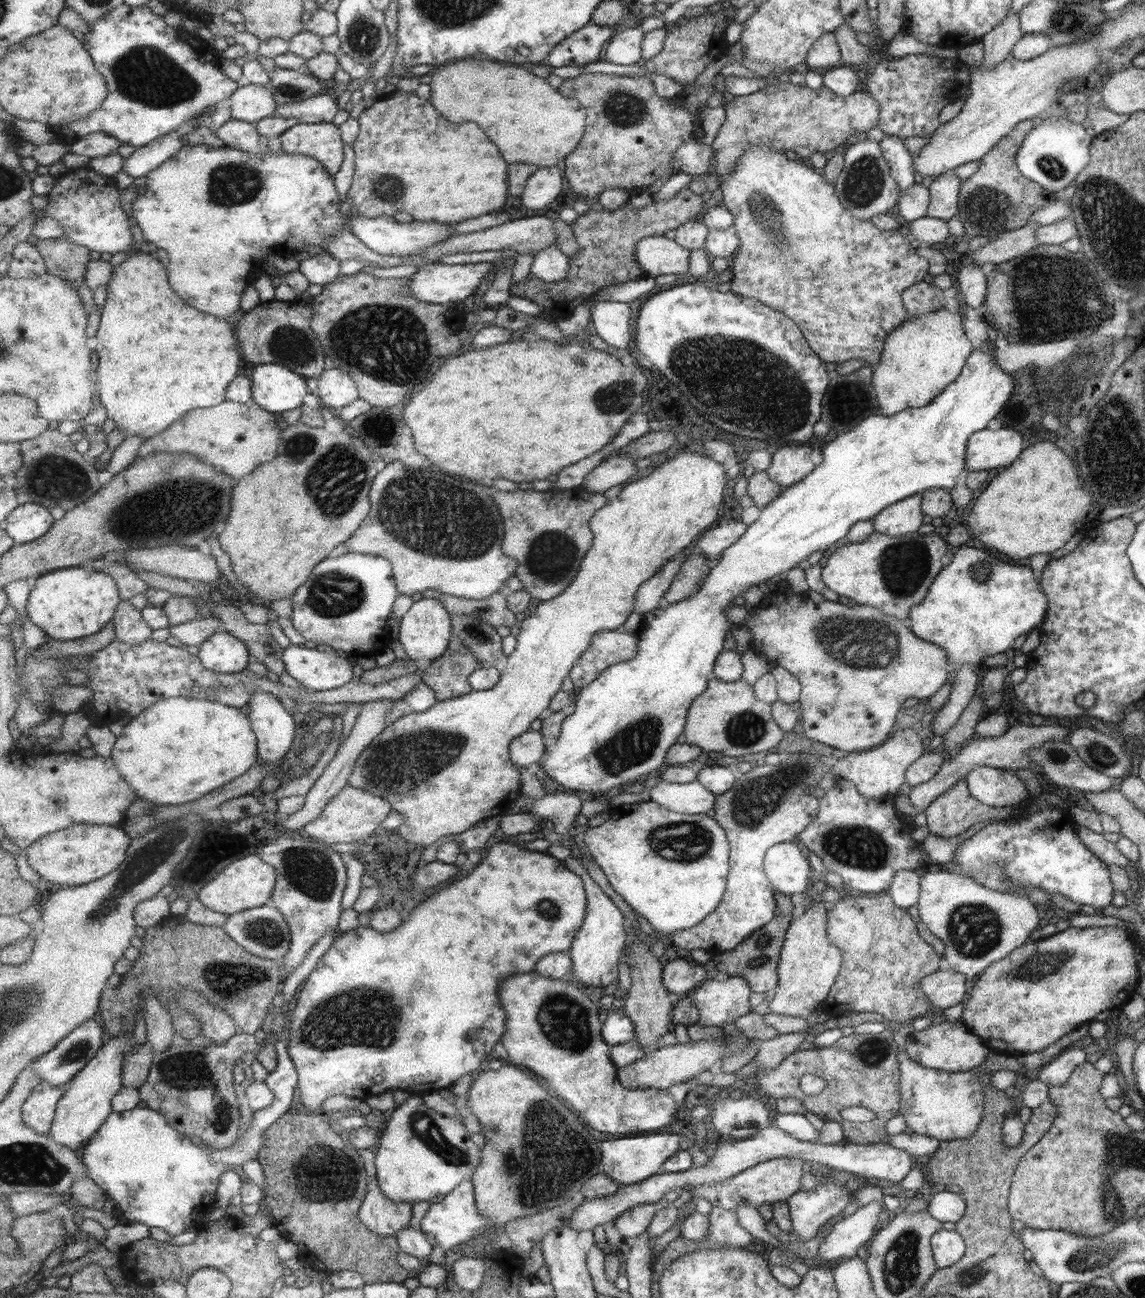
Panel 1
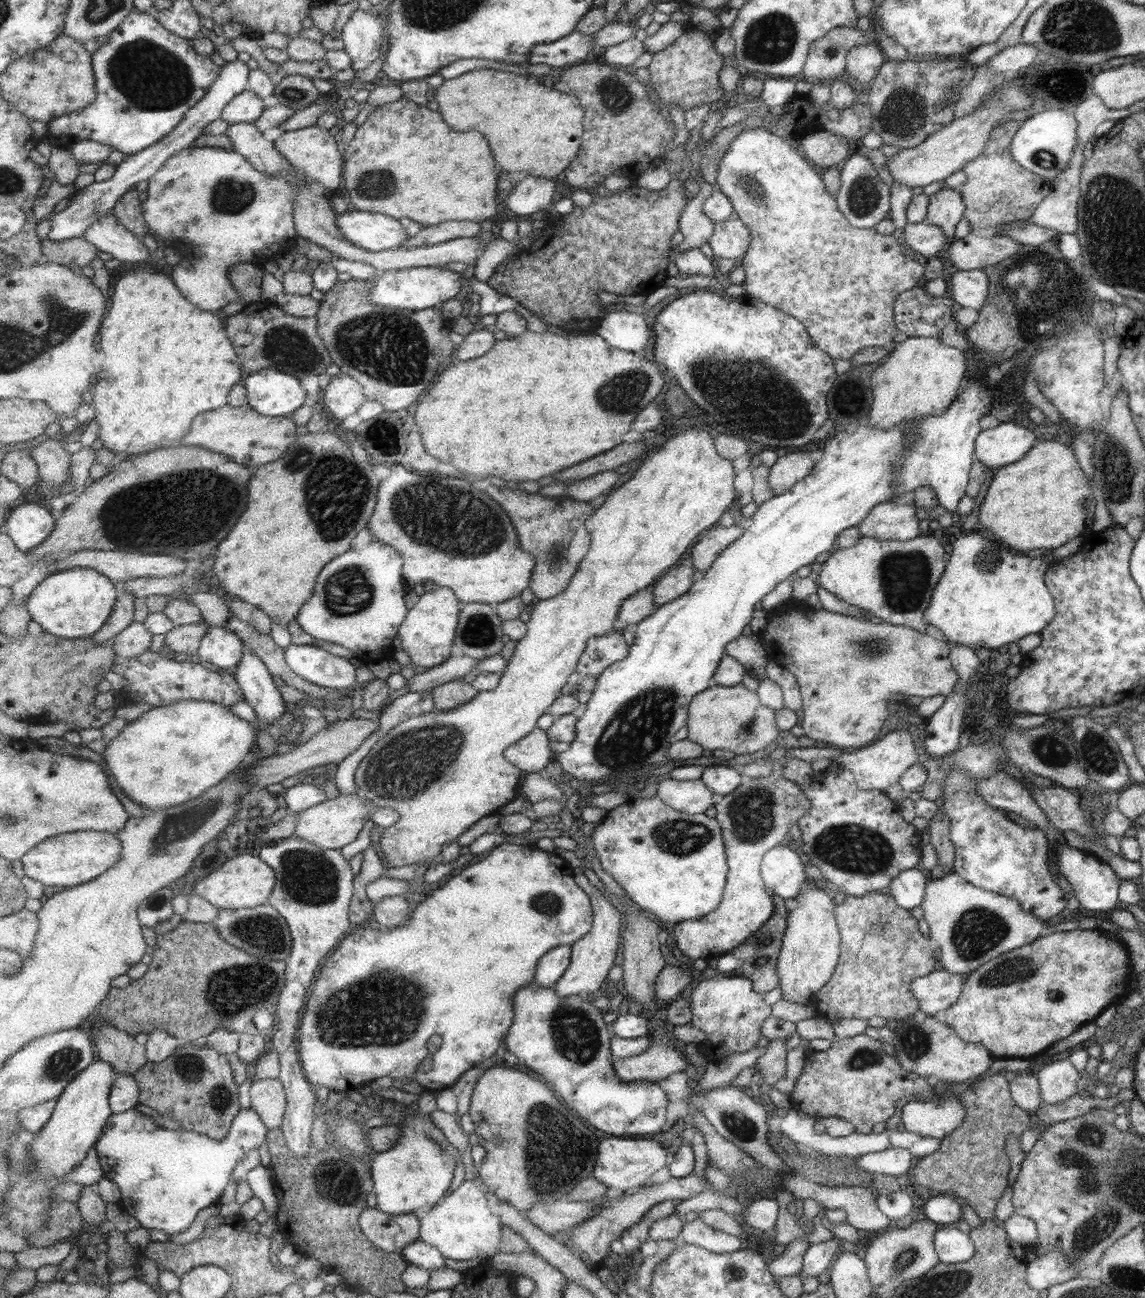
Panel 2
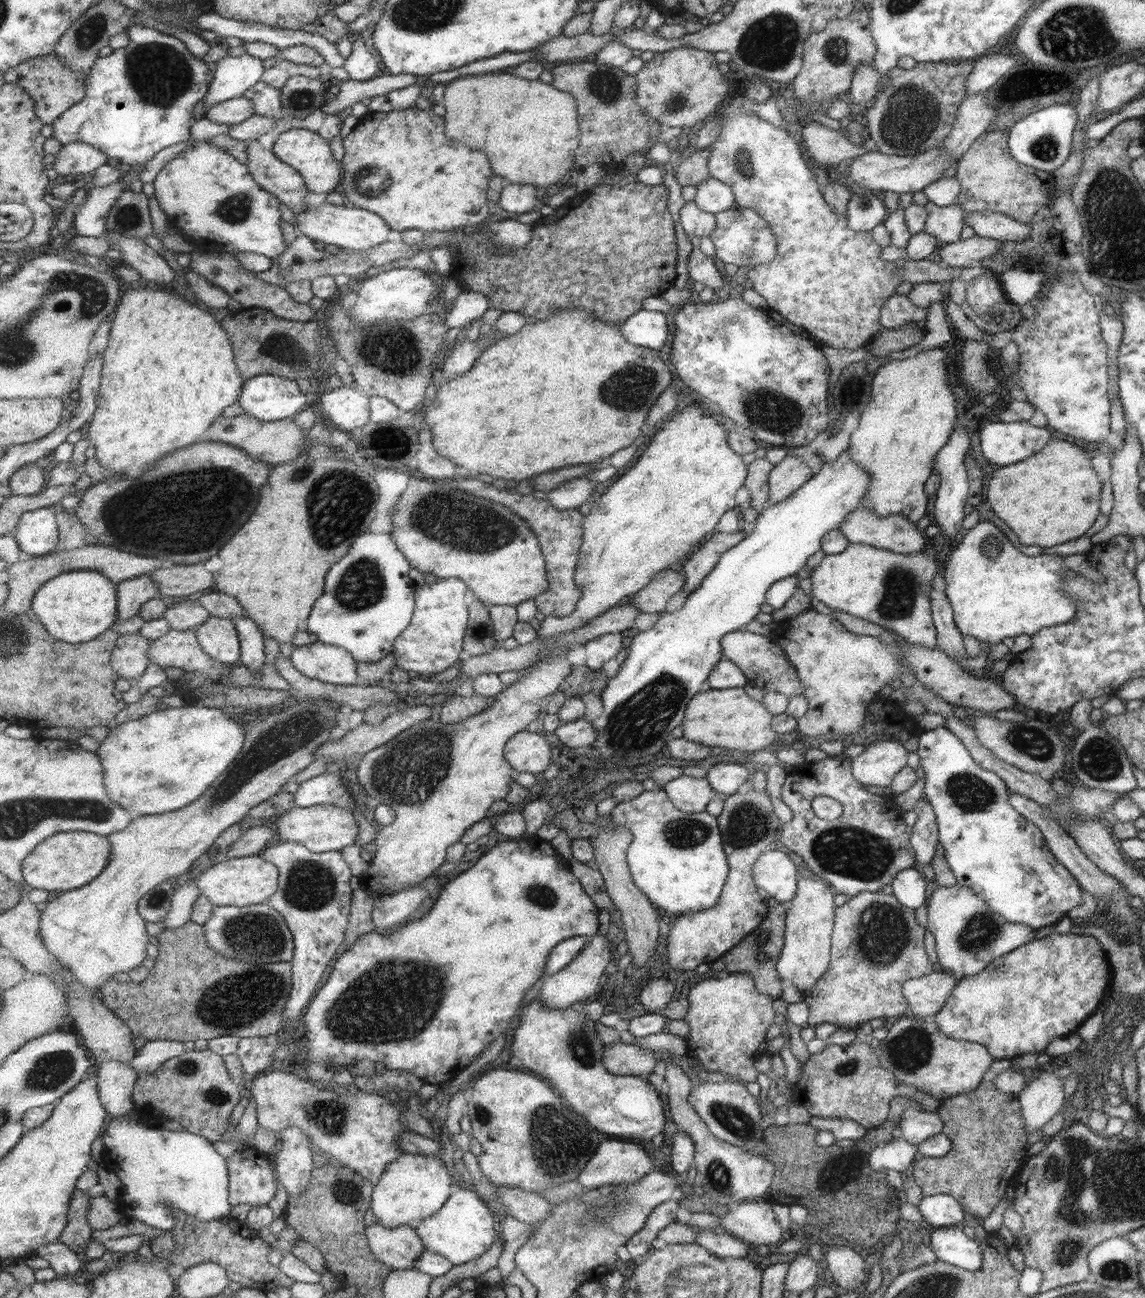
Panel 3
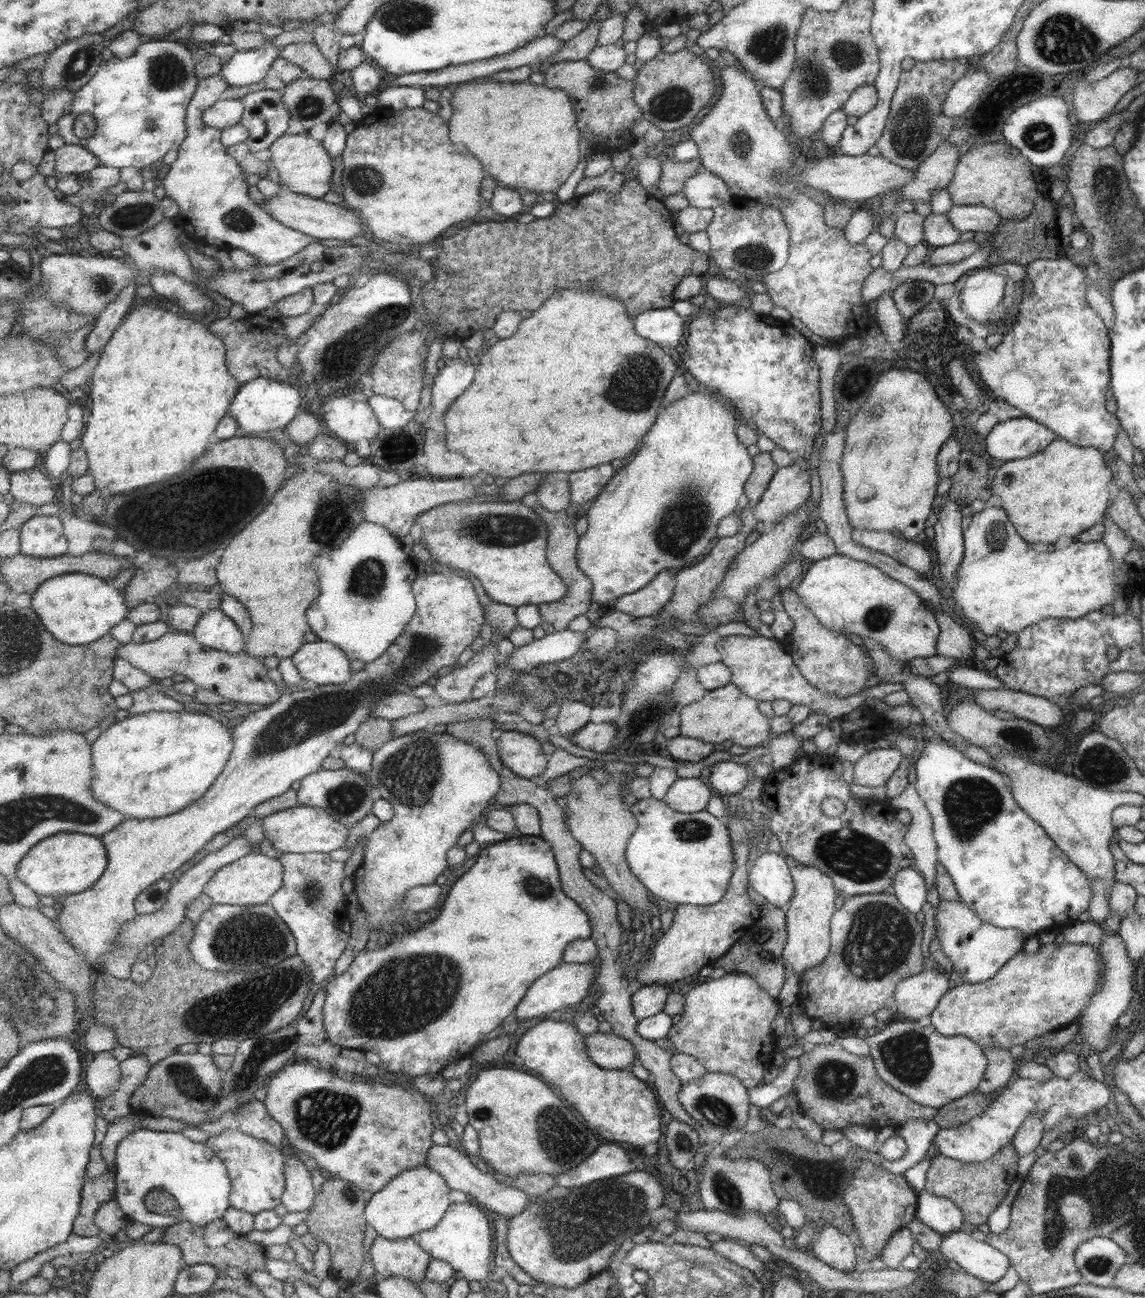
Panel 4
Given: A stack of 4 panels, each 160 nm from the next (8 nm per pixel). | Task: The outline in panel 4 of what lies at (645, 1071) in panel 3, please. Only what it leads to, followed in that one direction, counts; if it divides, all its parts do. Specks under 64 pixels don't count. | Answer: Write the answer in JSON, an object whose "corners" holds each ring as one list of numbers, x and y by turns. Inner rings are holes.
{"corners":[[597,1032,595,1035,585,1036,585,1042,591,1060,601,1068,625,1070,637,1063,635,1046,629,1040,613,1033]]}

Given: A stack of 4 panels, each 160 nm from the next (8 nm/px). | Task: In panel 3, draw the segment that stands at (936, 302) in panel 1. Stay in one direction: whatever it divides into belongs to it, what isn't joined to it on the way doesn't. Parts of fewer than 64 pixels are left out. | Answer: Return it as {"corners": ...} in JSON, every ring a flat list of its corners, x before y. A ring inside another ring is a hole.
{"corners":[[894,293,883,303,879,313,879,322,885,329,895,329,916,322,925,326,927,308,914,305,906,295]]}

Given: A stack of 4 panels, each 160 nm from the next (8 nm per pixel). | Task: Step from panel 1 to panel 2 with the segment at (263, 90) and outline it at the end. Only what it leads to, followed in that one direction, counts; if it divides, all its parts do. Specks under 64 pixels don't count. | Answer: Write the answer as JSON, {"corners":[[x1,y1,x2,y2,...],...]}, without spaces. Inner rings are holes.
{"corners":[[246,91,224,108,222,119,229,124,255,123,261,119,265,109,263,98]]}

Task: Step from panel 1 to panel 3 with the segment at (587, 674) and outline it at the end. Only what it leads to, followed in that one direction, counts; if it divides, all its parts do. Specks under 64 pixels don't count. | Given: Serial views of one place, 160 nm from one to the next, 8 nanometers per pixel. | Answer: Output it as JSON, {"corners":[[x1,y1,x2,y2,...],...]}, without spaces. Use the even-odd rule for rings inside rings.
{"corners":[[605,633,584,645,586,666,591,671,603,669,603,664,613,660,623,648,623,636,620,633]]}

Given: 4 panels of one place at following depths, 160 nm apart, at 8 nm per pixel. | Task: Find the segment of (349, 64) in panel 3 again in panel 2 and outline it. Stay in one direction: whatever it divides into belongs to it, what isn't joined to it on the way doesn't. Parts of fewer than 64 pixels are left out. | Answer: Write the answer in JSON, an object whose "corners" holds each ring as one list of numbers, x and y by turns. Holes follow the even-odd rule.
{"corners":[[357,7,344,26,344,51,349,53,352,60,352,69,365,70,371,66,378,56,382,56,383,24,375,9,367,11]]}

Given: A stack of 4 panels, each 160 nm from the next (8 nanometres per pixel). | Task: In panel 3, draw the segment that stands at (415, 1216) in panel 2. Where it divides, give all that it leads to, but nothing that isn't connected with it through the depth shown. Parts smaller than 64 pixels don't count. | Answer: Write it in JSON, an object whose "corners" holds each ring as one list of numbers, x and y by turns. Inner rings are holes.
{"corners":[[377,1221,366,1227,366,1235,375,1256,394,1270,415,1268,426,1249,414,1225,389,1228]]}

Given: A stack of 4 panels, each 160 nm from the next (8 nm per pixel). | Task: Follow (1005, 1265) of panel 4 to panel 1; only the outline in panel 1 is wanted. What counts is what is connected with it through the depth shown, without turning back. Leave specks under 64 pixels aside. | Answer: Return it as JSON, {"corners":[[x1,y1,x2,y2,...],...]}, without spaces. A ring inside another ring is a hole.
{"corners":[[941,1228,931,1235,930,1249,936,1268,947,1268,962,1258,965,1244,957,1231]]}

